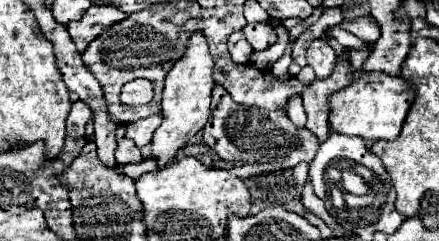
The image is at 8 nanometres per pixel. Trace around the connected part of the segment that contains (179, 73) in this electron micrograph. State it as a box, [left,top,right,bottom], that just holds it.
[153,31,215,167]

